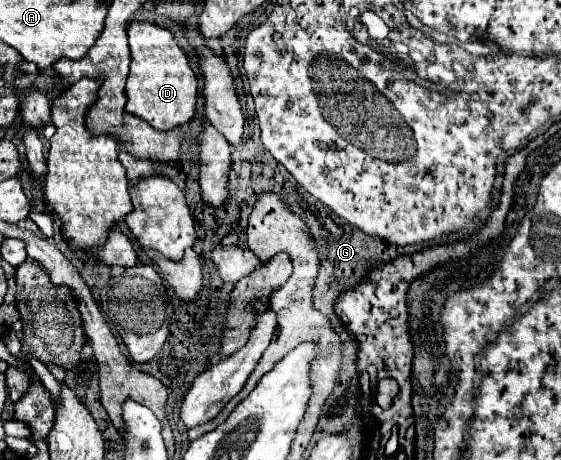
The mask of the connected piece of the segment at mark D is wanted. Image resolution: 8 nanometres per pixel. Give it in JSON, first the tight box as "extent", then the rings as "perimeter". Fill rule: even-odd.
{"extent":[126,20,198,130],"perimeter":[[[134,20],[128,26],[128,44],[130,44],[130,74],[126,80],[126,112],[132,116],[138,116],[142,120],[146,120],[152,128],[156,130],[172,130],[180,124],[186,124],[192,120],[194,116],[194,108],[196,108],[196,98],[198,98],[198,78],[192,72],[186,54],[178,48],[172,32],[168,32],[166,28],[160,28],[156,24],[150,22],[138,22]]]}

